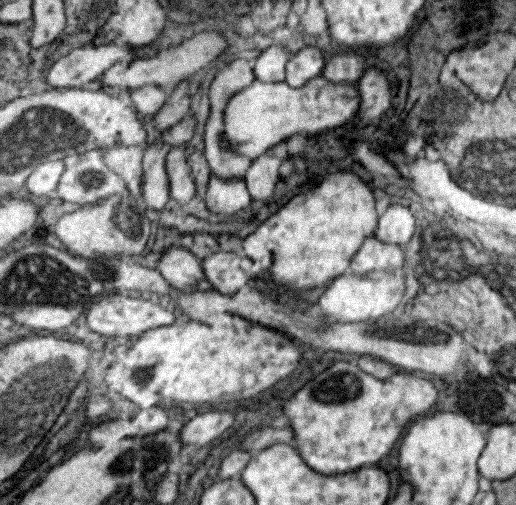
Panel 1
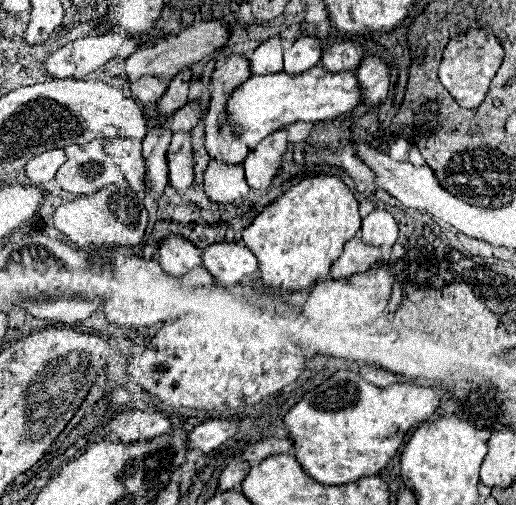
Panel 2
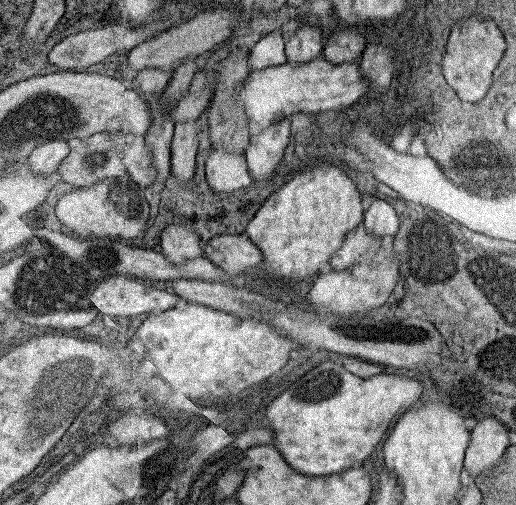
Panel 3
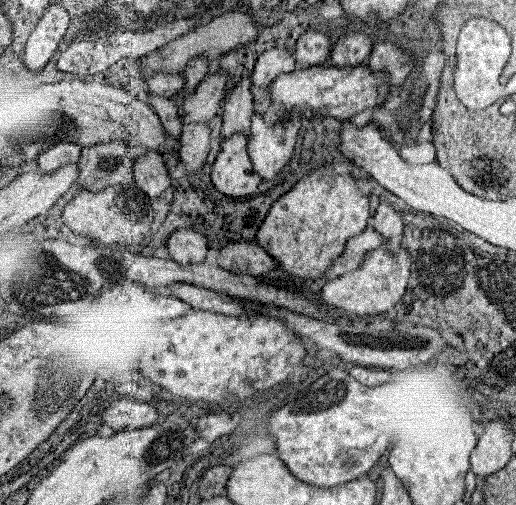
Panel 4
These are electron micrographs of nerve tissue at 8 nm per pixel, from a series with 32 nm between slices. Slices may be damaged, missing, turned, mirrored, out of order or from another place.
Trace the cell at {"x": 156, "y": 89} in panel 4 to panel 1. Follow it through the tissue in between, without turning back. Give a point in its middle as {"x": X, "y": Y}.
{"x": 148, "y": 100}

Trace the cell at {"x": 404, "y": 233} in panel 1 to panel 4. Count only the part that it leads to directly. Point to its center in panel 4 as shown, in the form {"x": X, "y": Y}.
{"x": 389, "y": 223}

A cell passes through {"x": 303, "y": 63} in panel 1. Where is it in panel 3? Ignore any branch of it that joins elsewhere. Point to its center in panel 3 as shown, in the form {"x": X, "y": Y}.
{"x": 307, "y": 46}

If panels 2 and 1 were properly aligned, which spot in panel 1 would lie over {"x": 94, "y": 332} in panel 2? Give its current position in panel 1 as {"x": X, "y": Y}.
{"x": 78, "y": 338}

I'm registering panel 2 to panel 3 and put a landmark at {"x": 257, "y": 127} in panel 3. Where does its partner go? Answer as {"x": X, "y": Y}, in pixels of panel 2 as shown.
{"x": 255, "y": 134}

